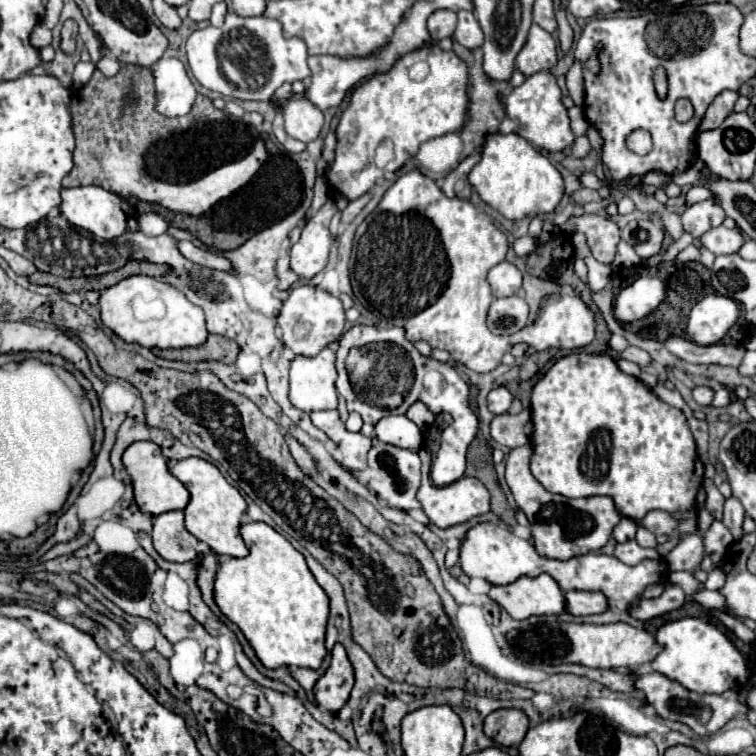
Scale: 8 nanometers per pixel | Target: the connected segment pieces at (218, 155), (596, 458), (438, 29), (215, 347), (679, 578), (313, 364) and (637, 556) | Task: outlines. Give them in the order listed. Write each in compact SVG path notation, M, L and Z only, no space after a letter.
M122 64L114 78L94 74L84 88L74 92L76 150L74 168L62 182L64 188L100 186L114 194L136 196L174 212L198 216L242 188L262 168L268 154L264 146L256 146L260 136L254 126L246 126L242 120L214 108L212 100L202 94L184 118L160 116L154 108L154 96L140 96L136 122L122 122L122 94L136 72L140 72L136 66Z
M572 352L562 356L560 360L554 362L554 366L544 374L542 380L536 382L532 390L532 458L530 458L530 472L534 478L552 494L560 494L566 498L590 498L590 496L608 496L614 500L614 506L620 516L626 516L630 520L642 520L650 510L666 510L672 516L680 520L680 534L690 534L696 532L696 514L694 514L694 504L696 504L696 492L702 486L704 480L704 466L698 458L696 452L696 442L692 438L688 420L682 410L662 402L656 398L652 388L646 388L646 384L640 378L634 378L618 368L618 364L608 356L608 354L588 354L588 352Z
M436 10L428 18L428 32L434 44L438 44L442 38L450 38L456 30L456 12L452 10Z
M212 334L206 344L202 344L200 348L182 348L182 350L160 350L154 348L152 354L158 358L166 358L166 360L182 360L182 362L208 362L208 360L218 360L224 364L234 364L236 356L238 356L240 348L236 342L224 338L224 336L216 336Z
M670 572L668 578L670 578L670 582L678 584L686 594L692 594L692 592L696 592L696 590L700 590L704 586L702 582L694 580L694 576L690 572Z
M324 348L314 358L296 356L290 364L290 402L304 412L332 410L338 406L334 388L336 354Z
M628 540L624 544L618 544L616 550L614 550L614 556L618 560L622 560L624 564L630 564L630 566L634 566L634 564L646 560L646 558L660 558L660 554L656 550L642 548L642 546L638 546L636 540Z

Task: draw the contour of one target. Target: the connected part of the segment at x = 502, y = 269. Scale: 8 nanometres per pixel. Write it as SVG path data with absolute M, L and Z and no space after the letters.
M500 262L488 272L488 284L494 296L514 296L522 286L522 272L512 262Z

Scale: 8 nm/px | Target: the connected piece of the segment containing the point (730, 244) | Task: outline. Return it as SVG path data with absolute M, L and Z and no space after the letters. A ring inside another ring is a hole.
M718 226L718 228L710 228L708 234L704 234L698 242L704 248L712 250L712 254L734 254L742 246L744 238L742 238L740 230L730 230L730 228Z

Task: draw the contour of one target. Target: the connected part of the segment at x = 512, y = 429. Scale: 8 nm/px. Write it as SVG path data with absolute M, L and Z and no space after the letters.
M522 410L518 416L510 414L494 416L490 422L490 436L506 448L524 446L528 442L528 436L524 434L524 426L528 422L530 422L530 410Z

